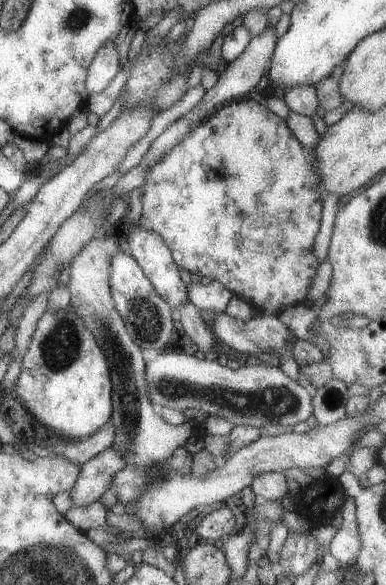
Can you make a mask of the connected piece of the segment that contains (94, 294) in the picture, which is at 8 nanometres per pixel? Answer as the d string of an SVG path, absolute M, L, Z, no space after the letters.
M101 235L90 238L82 245L69 264L70 303L75 313L97 341L105 354L111 384L111 415L108 424L115 428L113 444L124 459L125 465L140 465L142 468L156 467L167 461L177 446L180 446L192 434L192 421L184 421L180 426L169 425L147 397L145 385L145 362L140 353L141 348L135 345L127 333L123 320L116 312L114 301L109 291L109 266L111 257L120 253L118 239L114 235Z

